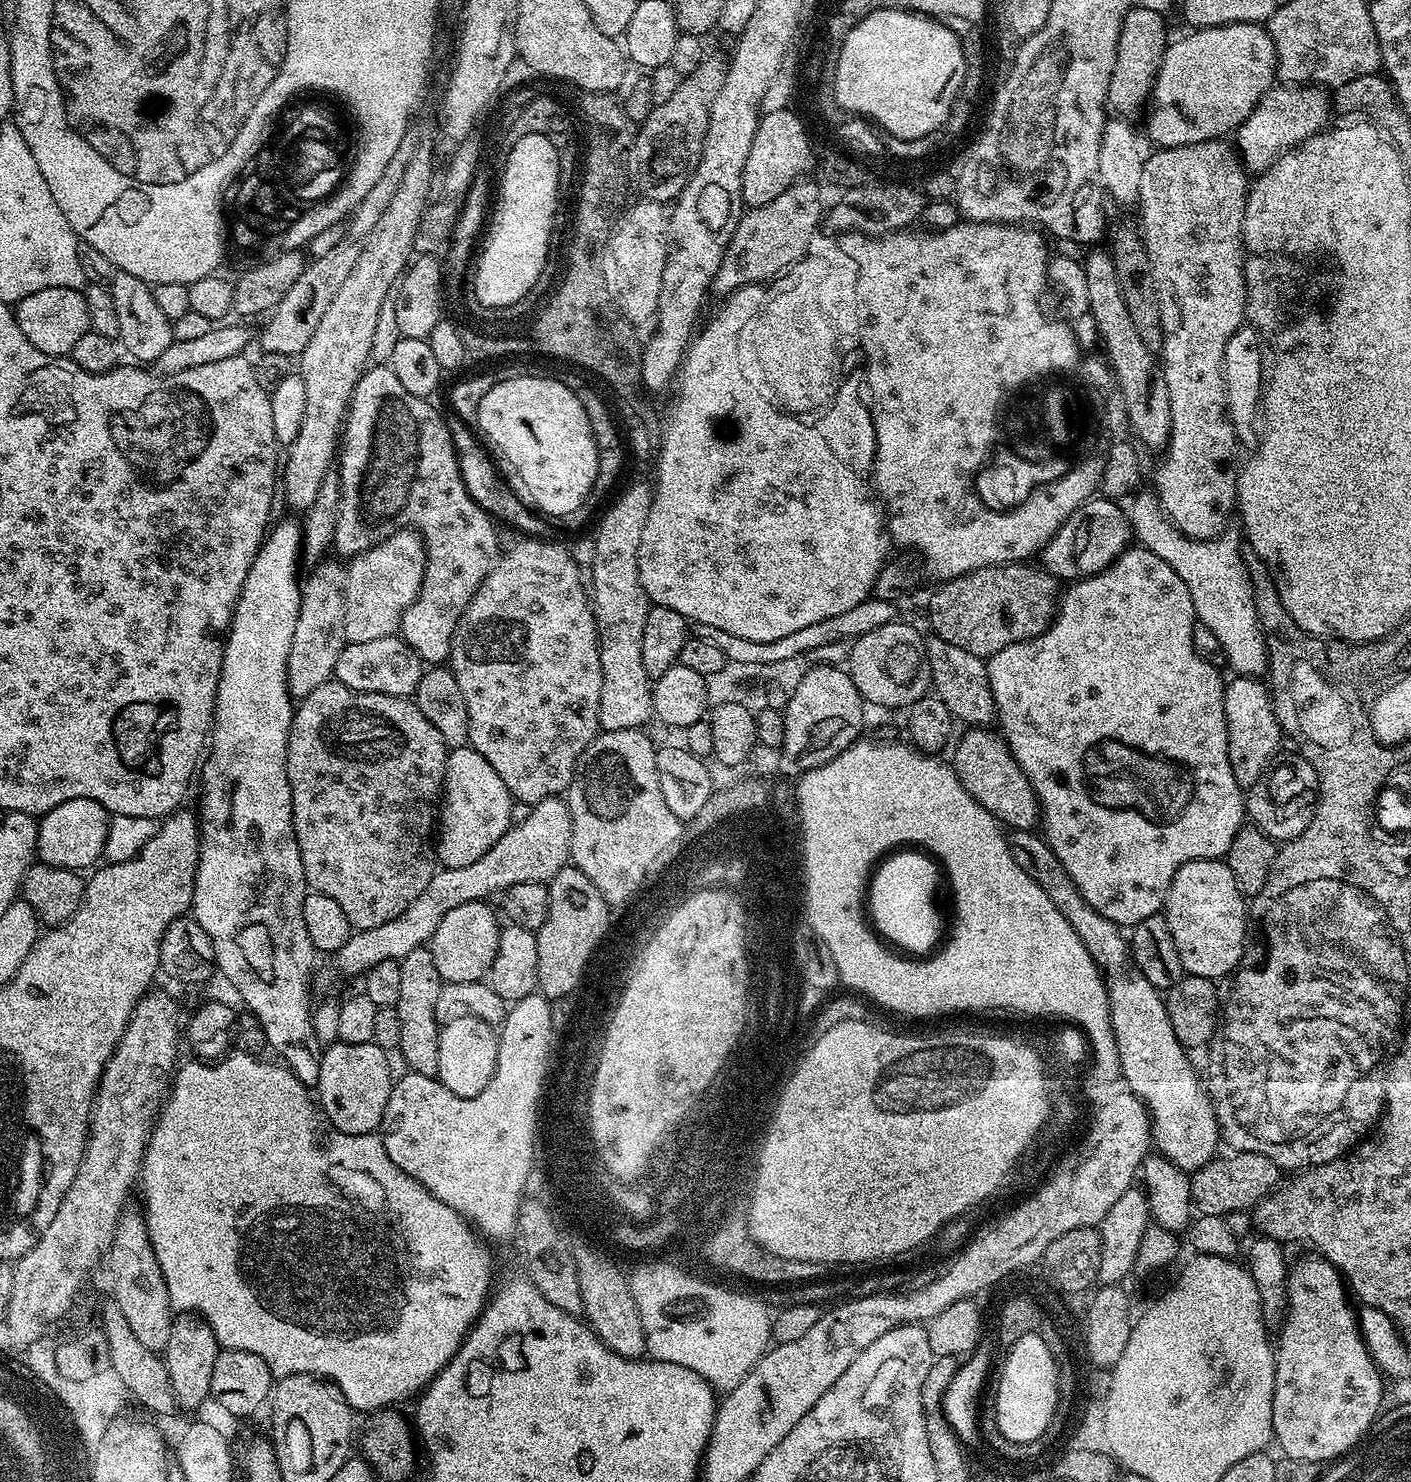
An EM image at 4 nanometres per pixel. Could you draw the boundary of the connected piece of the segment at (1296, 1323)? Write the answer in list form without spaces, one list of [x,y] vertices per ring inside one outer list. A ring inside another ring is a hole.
[[[1311,1255],[1302,1257],[1297,1264],[1295,1261],[1288,1269],[1288,1307],[1284,1323],[1278,1329],[1280,1341],[1277,1339],[1274,1344],[1276,1373],[1272,1434],[1285,1457],[1320,1464],[1332,1462],[1334,1454],[1351,1444],[1360,1431],[1368,1432],[1371,1424],[1377,1423],[1386,1380],[1364,1344],[1358,1312],[1355,1307],[1352,1309],[1353,1301],[1344,1277],[1323,1256]]]

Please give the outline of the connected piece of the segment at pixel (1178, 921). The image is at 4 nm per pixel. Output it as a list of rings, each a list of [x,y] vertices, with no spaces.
[[[1223,859],[1195,860],[1182,865],[1170,882],[1162,915],[1170,926],[1174,946],[1178,946],[1178,958],[1182,958],[1187,975],[1220,982],[1239,966],[1241,932],[1249,917],[1245,897]]]

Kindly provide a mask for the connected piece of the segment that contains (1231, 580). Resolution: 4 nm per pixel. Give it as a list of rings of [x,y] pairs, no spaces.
[[[1155,491],[1139,492],[1131,497],[1130,507],[1135,543],[1158,554],[1158,558],[1162,558],[1162,562],[1166,562],[1166,566],[1170,566],[1170,570],[1186,582],[1186,590],[1190,590],[1190,598],[1194,602],[1196,620],[1205,624],[1214,633],[1214,638],[1218,638],[1223,659],[1228,659],[1229,666],[1233,668],[1231,671],[1238,676],[1263,677],[1268,671],[1268,651],[1264,635],[1260,632],[1250,574],[1246,570],[1246,562],[1242,562],[1241,533],[1228,530],[1214,540],[1190,538],[1169,522]]]

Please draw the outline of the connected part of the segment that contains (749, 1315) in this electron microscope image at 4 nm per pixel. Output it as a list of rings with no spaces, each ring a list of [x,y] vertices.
[[[720,1282],[710,1296],[634,1296],[634,1302],[642,1318],[647,1355],[694,1370],[694,1374],[724,1394],[746,1378],[773,1339],[774,1316],[768,1313],[767,1306]]]

